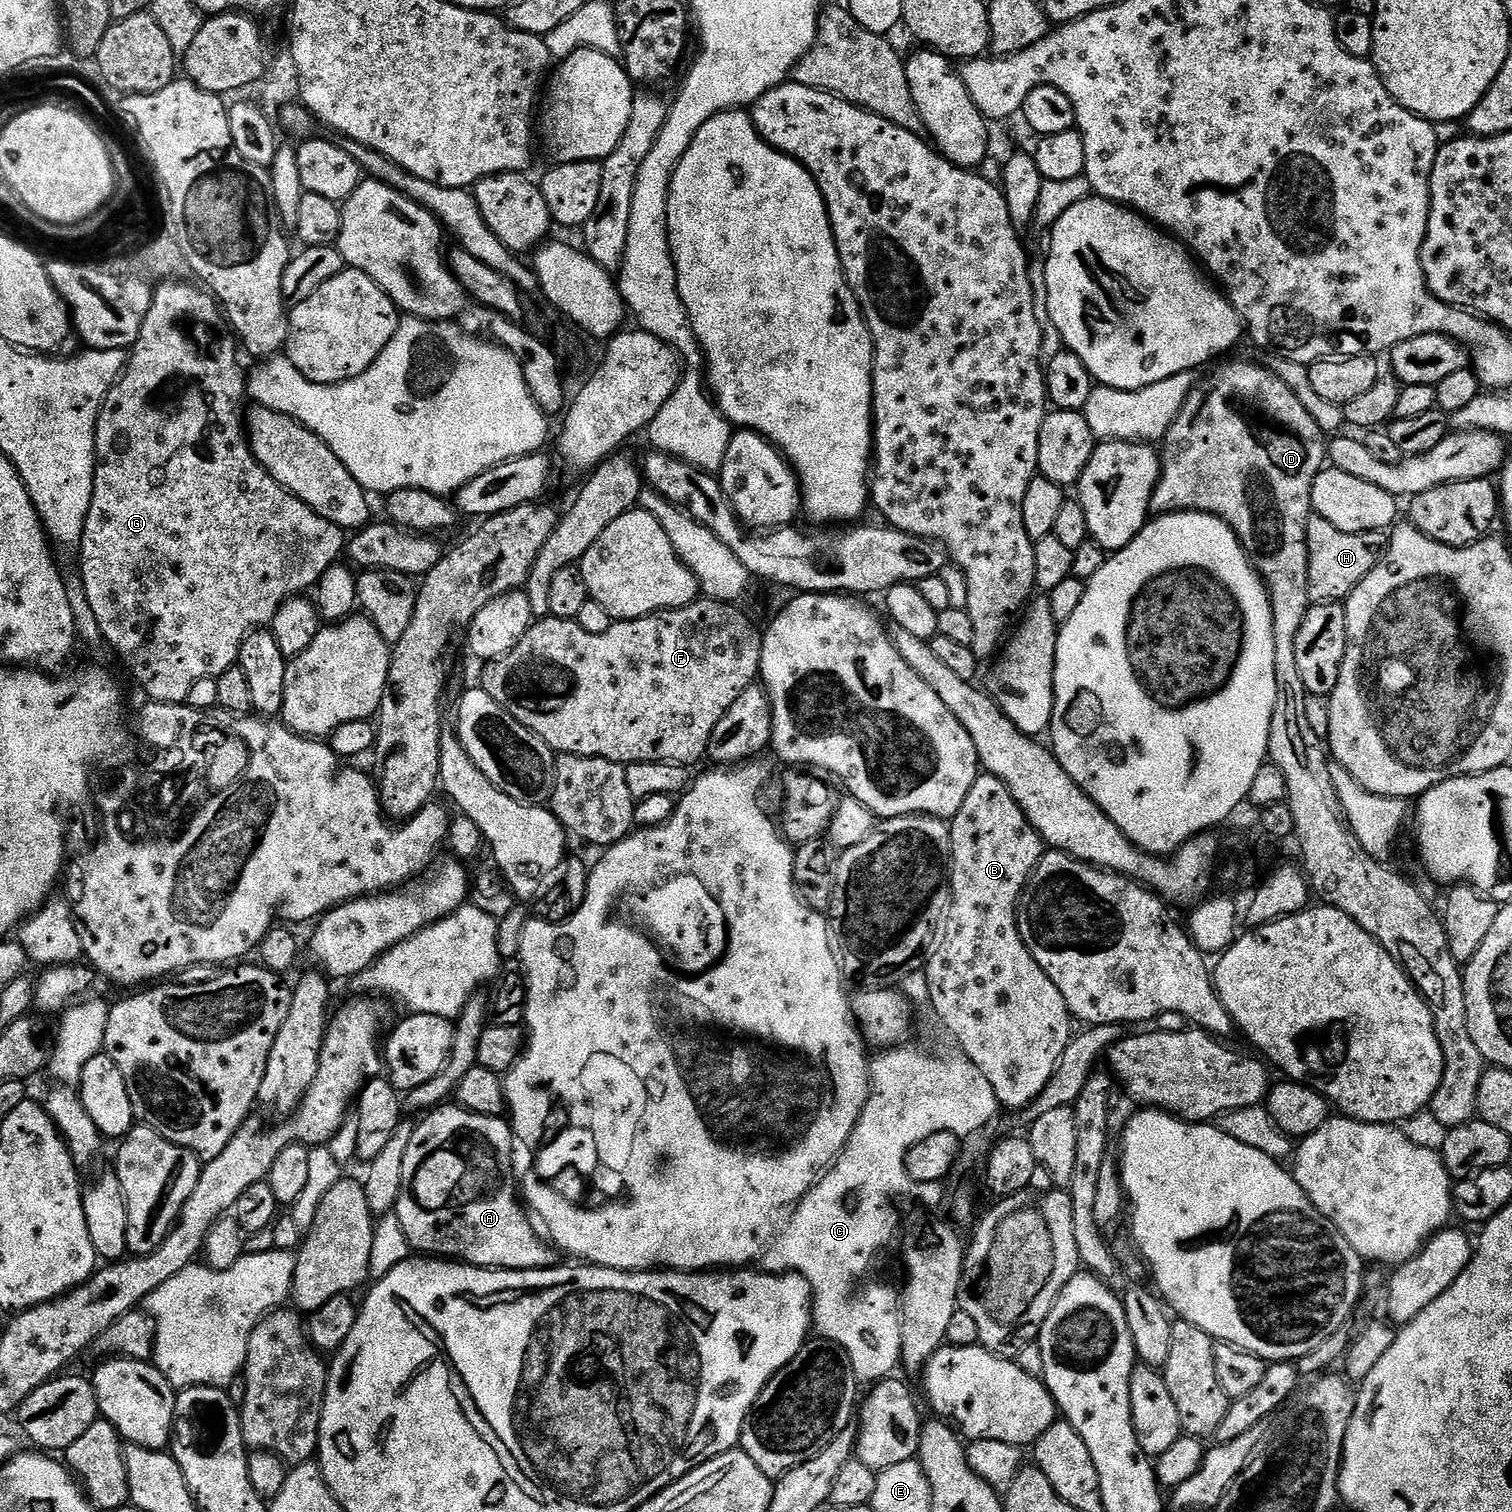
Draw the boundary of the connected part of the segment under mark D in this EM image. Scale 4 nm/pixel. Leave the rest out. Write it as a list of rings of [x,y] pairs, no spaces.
[[[1236,360],[1233,364],[1222,365],[1209,380],[1201,379],[1197,383],[1178,418],[1164,435],[1160,452],[1160,480],[1152,495],[1151,515],[1158,517],[1167,516],[1169,512],[1208,512],[1224,520],[1230,530],[1234,530],[1245,554],[1268,588],[1274,614],[1274,670],[1278,678],[1278,698],[1270,728],[1268,760],[1278,766],[1282,774],[1286,774],[1286,803],[1290,814],[1294,814],[1294,840],[1300,843],[1300,852],[1304,855],[1302,867],[1318,900],[1320,896],[1319,903],[1342,910],[1342,914],[1350,914],[1350,918],[1354,918],[1354,922],[1358,922],[1366,934],[1373,936],[1400,963],[1409,980],[1428,1001],[1444,1059],[1442,1082],[1432,1099],[1430,1113],[1441,1124],[1441,1129],[1447,1130],[1462,1126],[1477,1115],[1478,1086],[1486,1071],[1484,1055],[1478,1046],[1474,1046],[1474,1038],[1470,1038],[1462,968],[1456,963],[1454,954],[1450,954],[1450,942],[1444,932],[1441,913],[1432,909],[1431,902],[1406,877],[1391,872],[1384,868],[1388,866],[1375,860],[1352,832],[1342,810],[1338,790],[1334,790],[1334,782],[1330,778],[1330,753],[1325,741],[1314,734],[1306,718],[1308,691],[1302,682],[1302,674],[1298,674],[1296,639],[1310,607],[1308,520],[1314,515],[1312,487],[1314,478],[1318,478],[1318,474],[1326,467],[1327,460],[1326,433],[1318,426],[1318,422],[1314,422],[1314,418],[1310,418],[1306,406],[1298,402],[1298,394],[1294,394],[1294,390],[1290,390],[1282,378],[1275,376],[1271,367],[1264,365],[1263,368],[1260,364]]]

